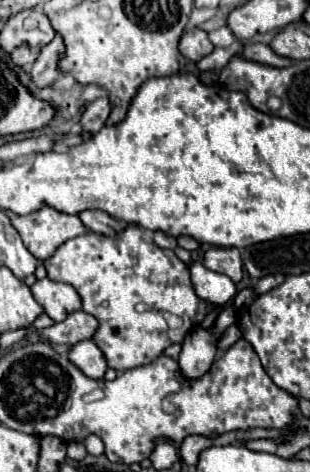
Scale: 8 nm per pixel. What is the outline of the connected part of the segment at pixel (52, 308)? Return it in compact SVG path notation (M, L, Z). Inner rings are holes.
M43 278L31 286L31 292L45 308L45 314L55 322L63 322L71 312L81 310L81 296L75 292L75 288L71 288L71 284Z

